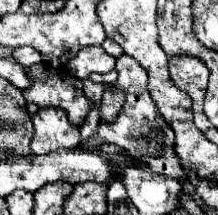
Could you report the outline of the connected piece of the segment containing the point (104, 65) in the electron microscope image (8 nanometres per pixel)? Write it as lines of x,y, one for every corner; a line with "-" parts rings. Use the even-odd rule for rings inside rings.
87,46
81,48
75,60
67,62
67,70
73,72
79,80
87,80
89,74
93,72
109,72
115,68
115,58
109,56
101,46

